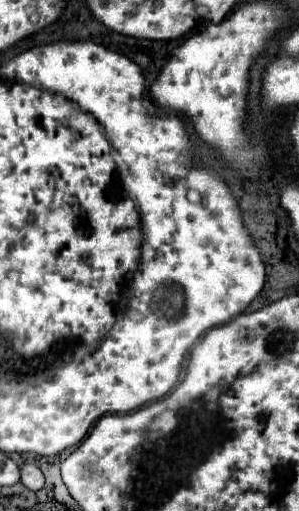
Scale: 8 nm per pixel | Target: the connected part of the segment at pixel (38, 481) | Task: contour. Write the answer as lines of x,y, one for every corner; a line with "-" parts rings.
29,463
29,465
23,465
21,467
21,483
31,489
31,491
39,491
43,485
45,485
45,479
43,479
43,473
37,465

